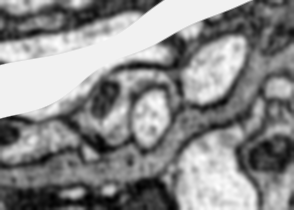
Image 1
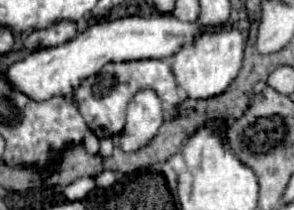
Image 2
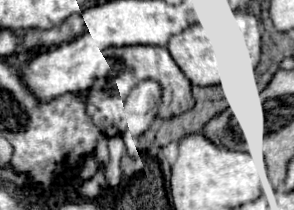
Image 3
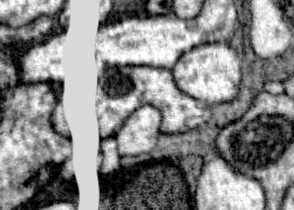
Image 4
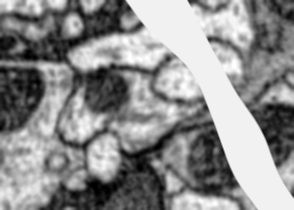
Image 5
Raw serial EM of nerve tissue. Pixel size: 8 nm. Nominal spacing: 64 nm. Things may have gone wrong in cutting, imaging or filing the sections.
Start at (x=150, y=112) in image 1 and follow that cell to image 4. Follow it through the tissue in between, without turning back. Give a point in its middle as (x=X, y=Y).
(x=141, y=130)

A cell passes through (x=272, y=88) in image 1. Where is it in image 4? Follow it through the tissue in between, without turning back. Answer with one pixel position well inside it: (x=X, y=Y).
(x=293, y=85)

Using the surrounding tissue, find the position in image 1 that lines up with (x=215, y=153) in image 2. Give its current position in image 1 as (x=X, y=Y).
(x=215, y=166)

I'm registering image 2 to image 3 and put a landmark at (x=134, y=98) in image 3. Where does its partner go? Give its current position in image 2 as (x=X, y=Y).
(x=131, y=114)

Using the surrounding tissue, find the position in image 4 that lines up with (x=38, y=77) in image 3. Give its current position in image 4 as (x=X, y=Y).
(x=14, y=72)

